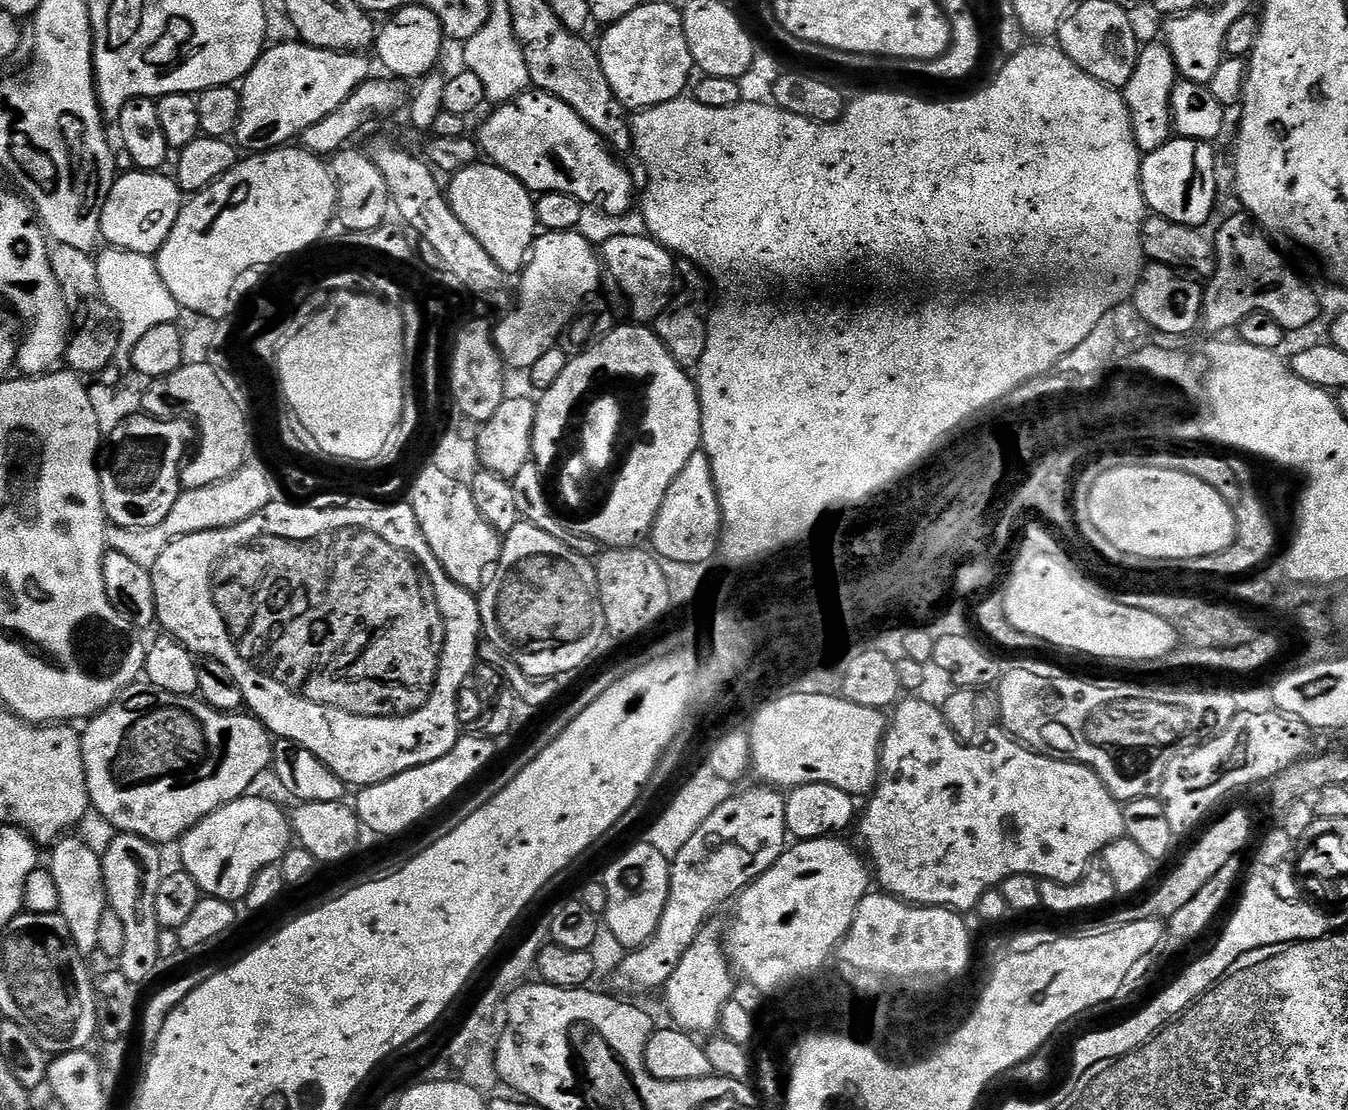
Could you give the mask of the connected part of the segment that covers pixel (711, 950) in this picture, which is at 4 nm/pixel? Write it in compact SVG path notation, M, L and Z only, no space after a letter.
M706 926L694 938L694 946L686 950L682 962L678 962L678 970L670 974L670 982L662 990L662 997L668 1003L671 1022L682 1032L699 1034L698 1032L715 1033L720 1027L722 1010L733 999L732 976L734 969L729 961L725 945L722 943L722 932L713 926Z

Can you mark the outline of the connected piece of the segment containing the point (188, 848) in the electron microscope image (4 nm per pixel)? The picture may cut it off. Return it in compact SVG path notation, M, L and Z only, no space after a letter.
M246 795L214 810L214 814L202 818L178 841L180 860L184 863L181 864L183 871L188 872L190 878L194 878L194 882L198 882L201 893L204 896L233 902L243 901L257 874L266 866L280 863L293 844L294 833L285 809L274 802L268 802L265 798L252 798Z

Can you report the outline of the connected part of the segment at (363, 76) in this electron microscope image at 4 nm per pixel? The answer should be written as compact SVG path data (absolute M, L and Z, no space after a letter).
M303 42L273 43L265 47L240 88L240 117L234 140L245 153L259 154L283 148L314 122L334 114L346 98L369 79L367 55L331 52Z

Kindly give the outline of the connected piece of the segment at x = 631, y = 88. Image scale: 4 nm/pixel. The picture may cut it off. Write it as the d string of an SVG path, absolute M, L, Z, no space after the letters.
M646 2L638 6L626 18L618 22L607 25L603 29L604 37L598 43L602 70L606 74L606 82L614 90L614 94L624 103L624 107L629 110L639 110L642 108L653 108L662 102L679 100L685 95L684 87L693 79L694 65L690 46L686 46L686 34L682 26L680 17L681 9L672 4L652 4Z

